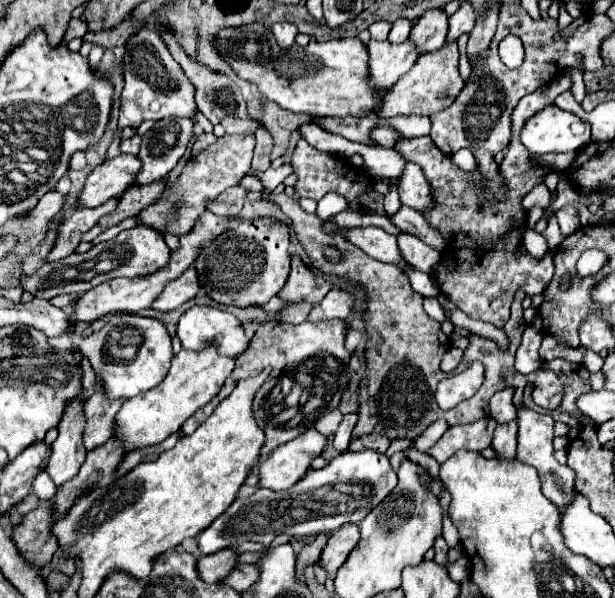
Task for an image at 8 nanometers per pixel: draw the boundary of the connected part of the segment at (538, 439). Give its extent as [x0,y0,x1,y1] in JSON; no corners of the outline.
[517,409,575,511]

